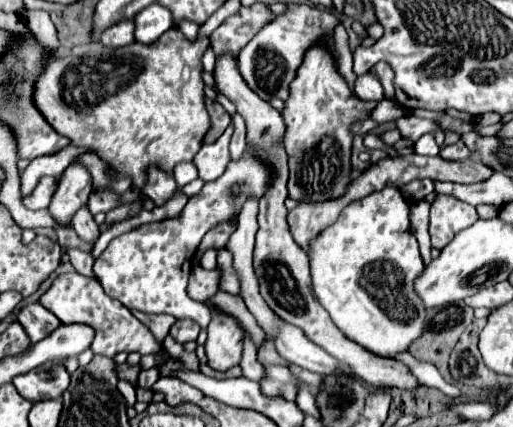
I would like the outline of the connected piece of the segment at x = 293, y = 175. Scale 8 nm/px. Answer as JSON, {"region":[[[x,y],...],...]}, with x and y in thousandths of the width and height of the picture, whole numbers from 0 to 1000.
{"region":[[[610,110],[567,194],[567,222],[548,260],[556,279],[556,349],[563,363],[563,461],[583,475],[630,475],[661,466],[684,419],[684,297],[708,283],[735,251],[735,237],[700,237],[657,171],[649,133],[634,110]]]}

